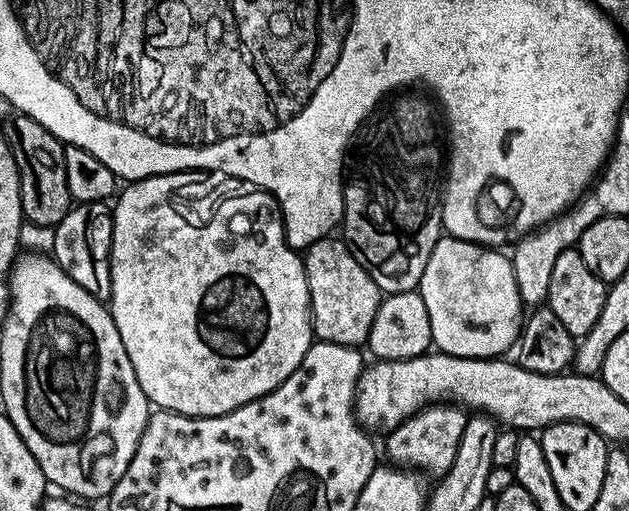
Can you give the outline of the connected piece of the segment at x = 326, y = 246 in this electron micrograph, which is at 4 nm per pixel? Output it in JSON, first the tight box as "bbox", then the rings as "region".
{"bbox":[303,238,381,348],"region":[[[324,238],[310,244],[305,250],[303,265],[309,282],[314,339],[350,348],[366,345],[381,299],[377,282],[369,278],[361,262],[353,258],[346,243],[339,238]]]}

